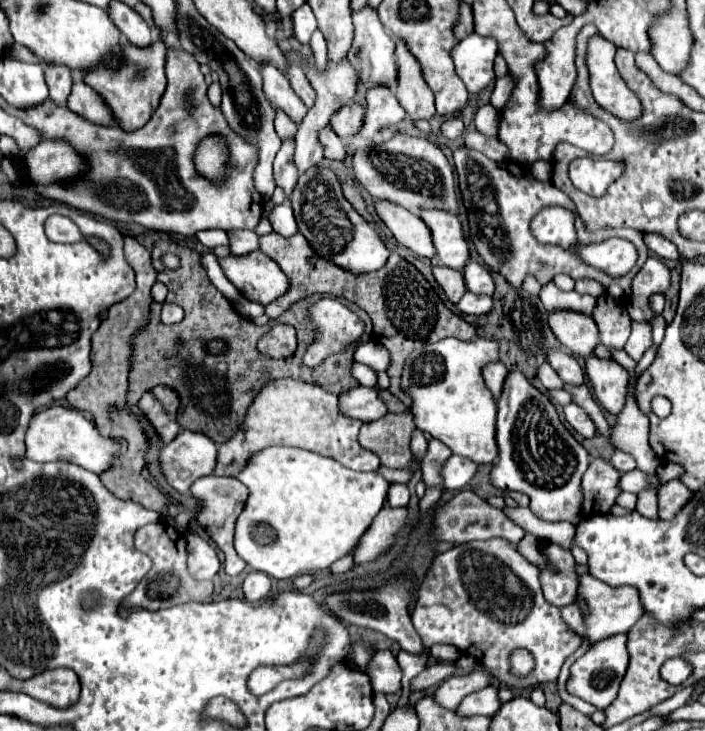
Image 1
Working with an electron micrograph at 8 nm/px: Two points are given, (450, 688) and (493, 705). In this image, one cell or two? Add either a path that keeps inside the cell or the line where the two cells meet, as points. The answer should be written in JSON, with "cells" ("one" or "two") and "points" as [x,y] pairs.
{"cells":"two","points":[[455,712],[459,703],[467,695],[476,693],[493,684]]}

